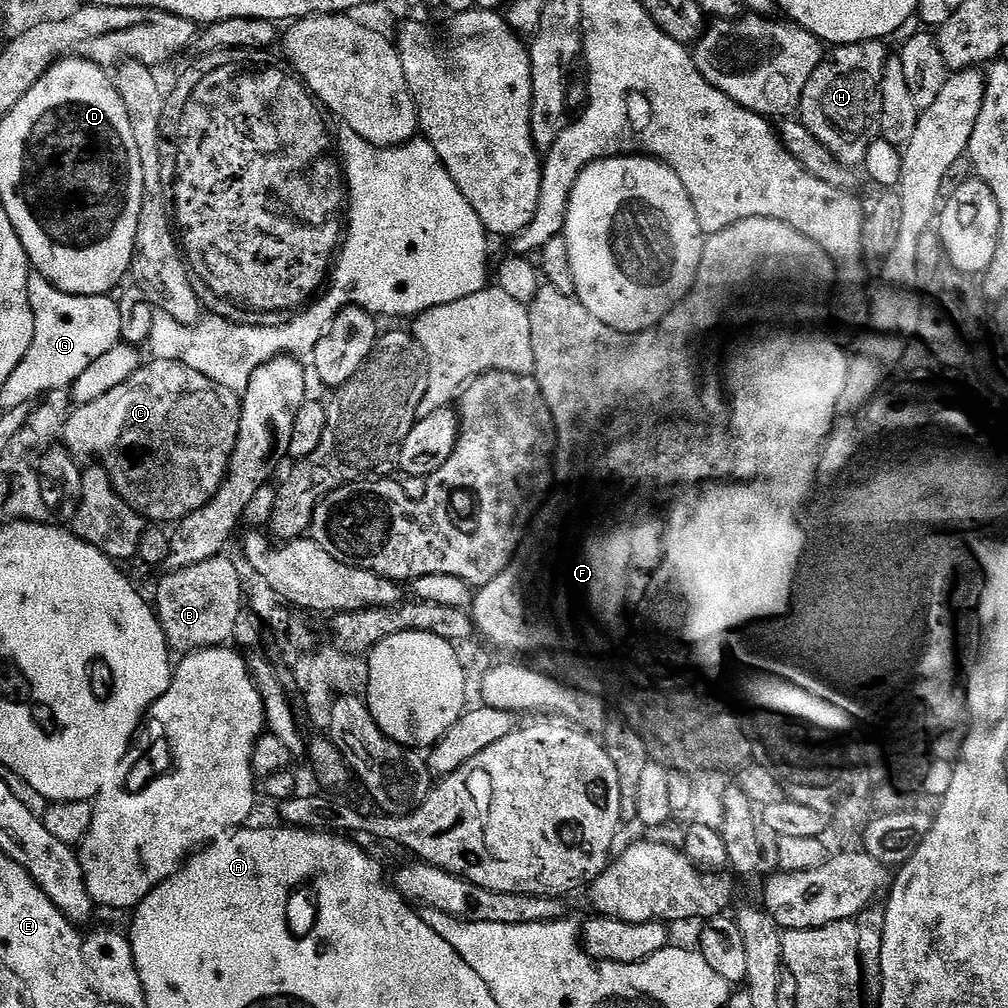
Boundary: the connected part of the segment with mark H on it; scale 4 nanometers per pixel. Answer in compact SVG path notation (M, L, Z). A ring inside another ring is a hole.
M864 40L860 44L835 45L821 59L806 82L798 101L799 123L830 150L842 163L856 166L861 163L865 147L859 142L868 127L878 120L880 107L879 84L882 80L886 53L878 40Z

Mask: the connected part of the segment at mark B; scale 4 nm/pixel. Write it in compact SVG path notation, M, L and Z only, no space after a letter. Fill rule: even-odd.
M221 554L177 572L168 572L161 578L156 588L154 611L173 653L187 654L202 648L215 648L233 635L236 617L242 610L242 593L236 565L226 557Z

